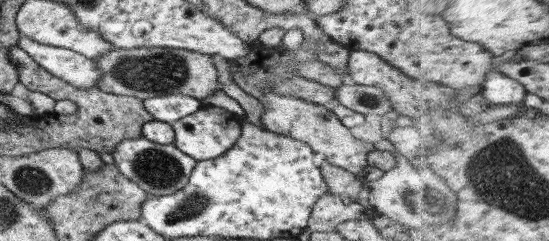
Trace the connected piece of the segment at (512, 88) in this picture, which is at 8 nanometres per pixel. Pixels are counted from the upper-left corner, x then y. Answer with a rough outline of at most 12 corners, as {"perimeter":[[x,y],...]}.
{"perimeter":[[497,70],[482,90],[490,104],[522,106],[522,82]]}

